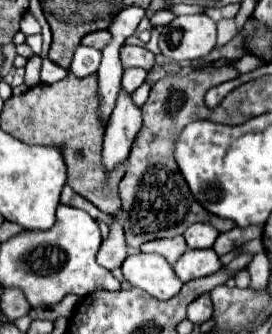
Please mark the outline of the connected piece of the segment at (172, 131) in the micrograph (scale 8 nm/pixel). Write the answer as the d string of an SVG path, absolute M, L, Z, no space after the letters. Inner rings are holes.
M207 66L203 70L191 70L187 76L167 76L151 88L149 100L141 108L143 128L139 130L133 142L127 160L127 172L119 184L119 198L123 210L123 216L119 216L119 220L125 230L127 246L139 248L143 242L149 240L183 234L185 228L195 222L211 224L219 232L229 232L231 228L235 228L233 220L213 216L205 208L201 208L201 204L197 204L173 160L173 146L181 130L195 120L215 120L229 126L241 124L237 118L219 114L219 110L211 110L205 104L205 94L209 88L233 80L237 76L239 72L233 66L221 66L221 68Z

